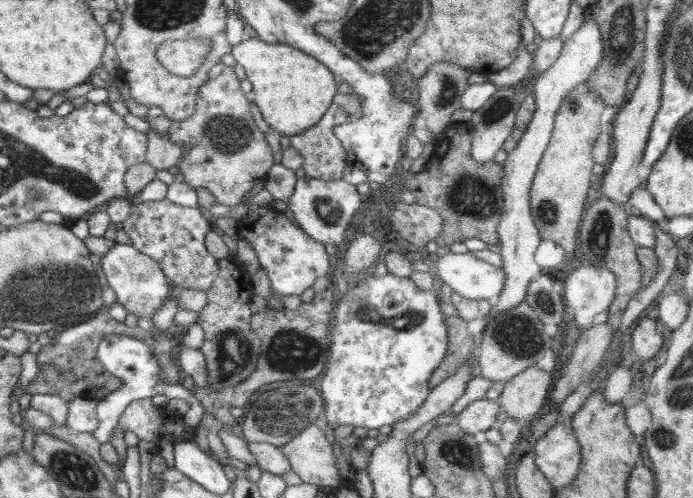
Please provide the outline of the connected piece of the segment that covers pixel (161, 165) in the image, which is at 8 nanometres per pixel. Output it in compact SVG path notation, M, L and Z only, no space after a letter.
M150 130L147 136L147 157L145 161L156 170L168 170L174 166L182 156L180 146L172 144L156 131Z

